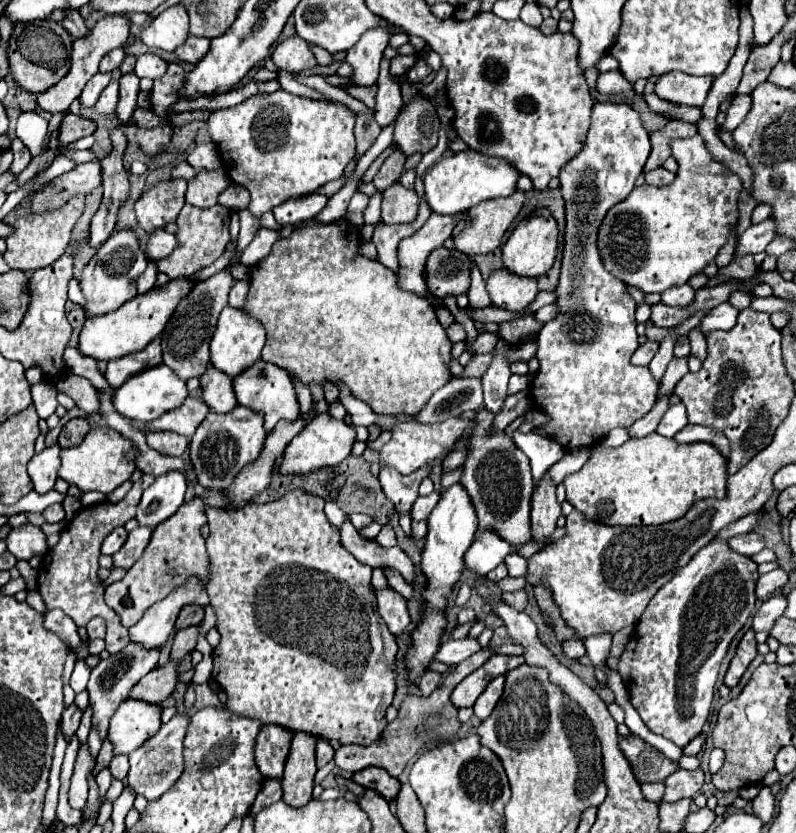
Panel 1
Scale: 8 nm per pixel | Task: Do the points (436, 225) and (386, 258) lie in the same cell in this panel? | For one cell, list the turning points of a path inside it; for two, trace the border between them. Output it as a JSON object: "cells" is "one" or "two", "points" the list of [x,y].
{"cells":"two","points":[[396,273],[400,270],[399,244],[405,238],[418,232],[432,213]]}

